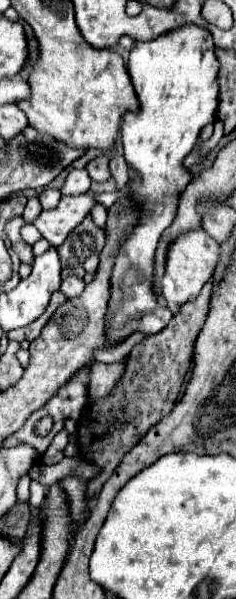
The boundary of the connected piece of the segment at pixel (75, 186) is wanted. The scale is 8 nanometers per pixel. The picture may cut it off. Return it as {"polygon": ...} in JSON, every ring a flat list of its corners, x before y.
{"polygon":[[72,170,62,186,62,194,84,194,90,190,90,176,86,176,86,170]]}

